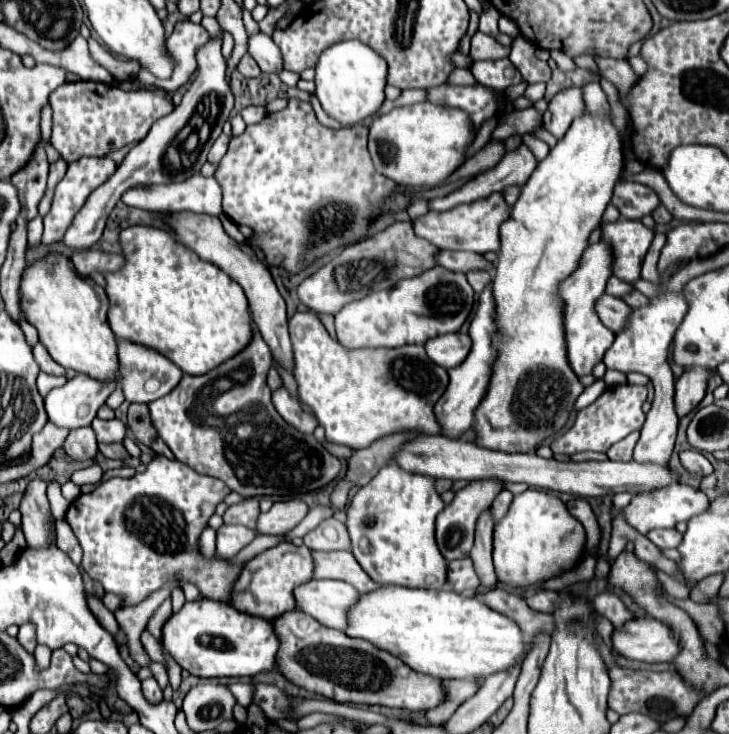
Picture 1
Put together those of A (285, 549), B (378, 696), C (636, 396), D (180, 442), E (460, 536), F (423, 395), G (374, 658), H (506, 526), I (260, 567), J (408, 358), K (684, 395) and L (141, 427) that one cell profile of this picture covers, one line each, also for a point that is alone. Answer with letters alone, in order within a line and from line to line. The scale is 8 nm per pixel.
A I
B G
C
D
E
F J
H
K
L

